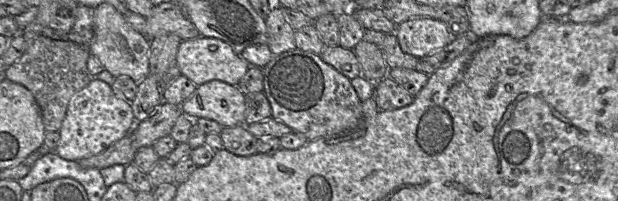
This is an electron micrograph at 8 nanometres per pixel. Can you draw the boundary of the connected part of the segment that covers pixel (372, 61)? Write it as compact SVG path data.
M362 39L352 50L360 63L361 76L372 83L377 83L387 76L390 68L379 46Z

